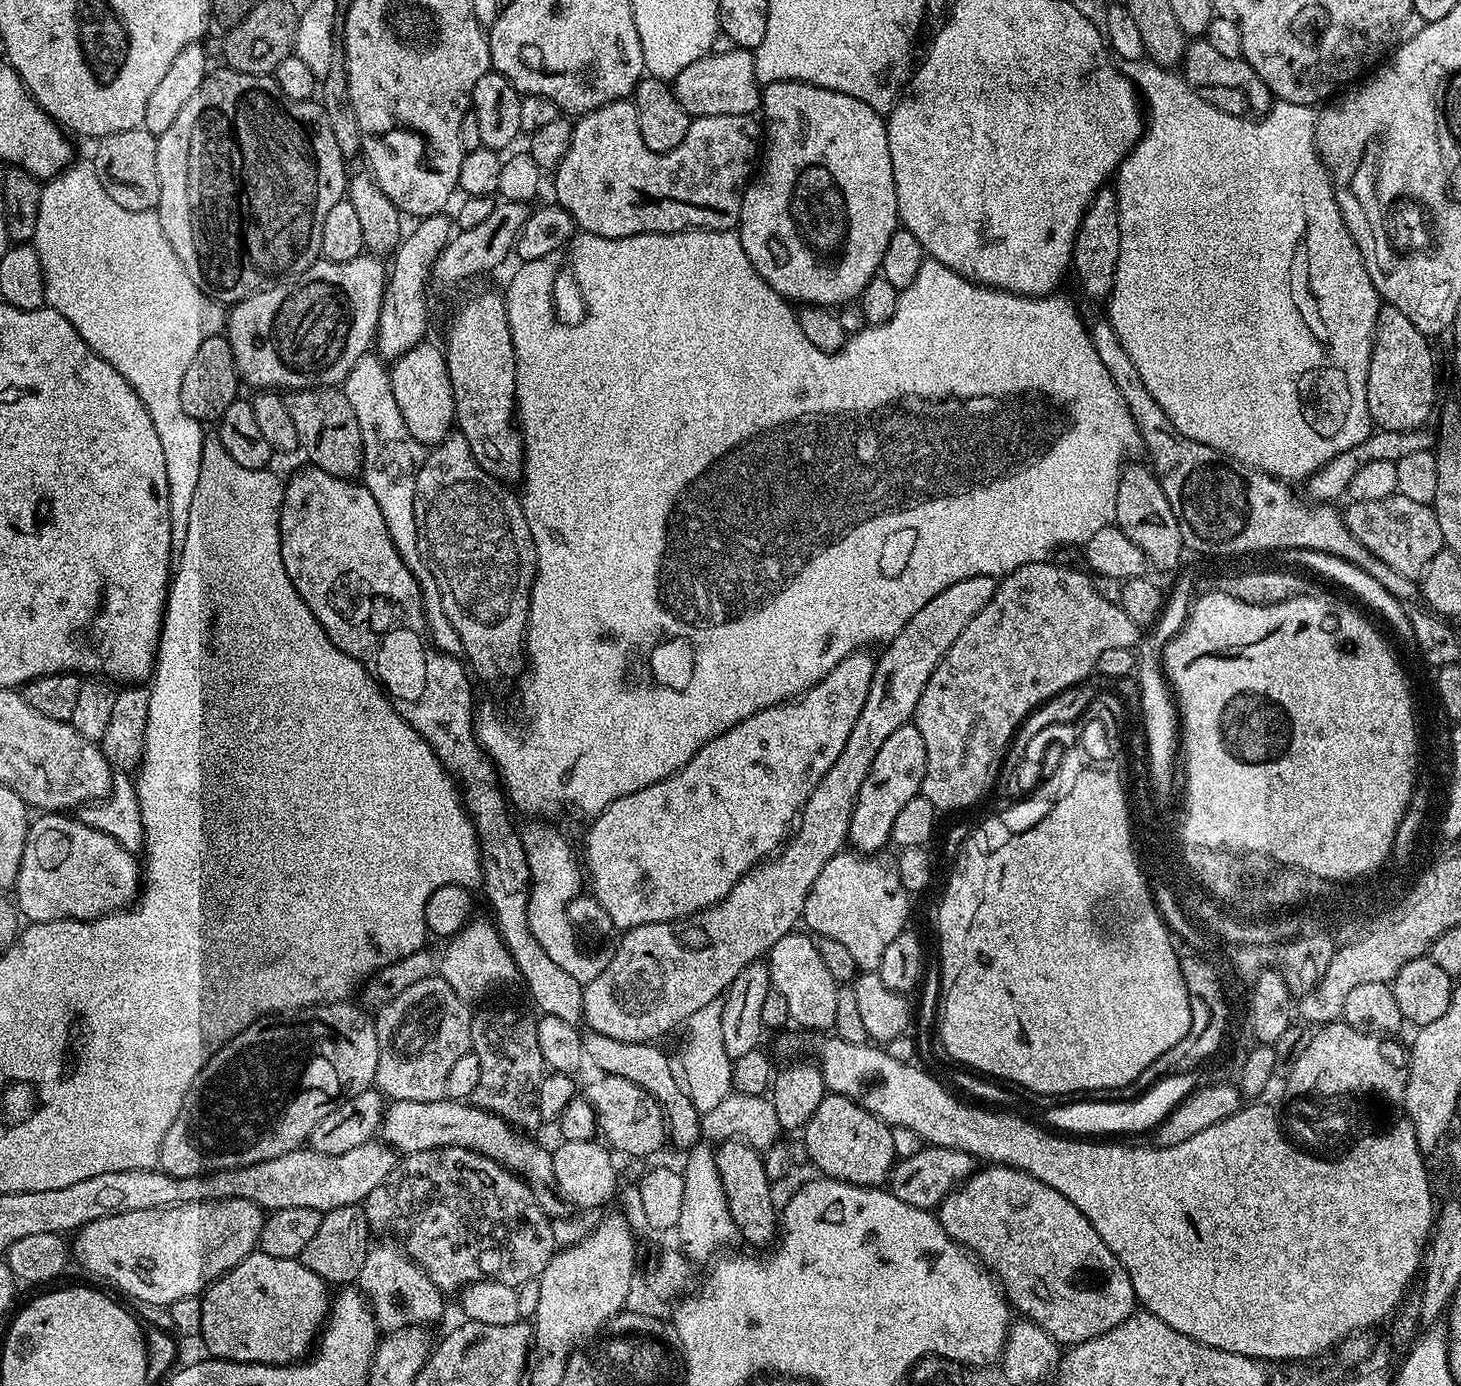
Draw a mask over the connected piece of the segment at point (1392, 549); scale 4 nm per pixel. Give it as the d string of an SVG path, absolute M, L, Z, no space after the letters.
M1402 495L1387 496L1377 500L1352 500L1349 508L1343 509L1344 521L1362 546L1370 550L1386 566L1398 570L1398 574L1416 578L1423 573L1425 566L1445 547L1441 527L1431 503L1414 502Z

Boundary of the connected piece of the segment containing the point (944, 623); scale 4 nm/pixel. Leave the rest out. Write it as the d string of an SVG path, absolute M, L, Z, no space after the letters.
M975 576L946 586L942 594L930 598L902 626L893 640L887 641L885 652L876 660L862 714L838 762L830 766L801 808L794 835L783 849L784 855L780 860L774 858L757 864L726 898L706 911L691 918L627 929L602 974L583 985L582 1020L591 1031L631 1044L659 1041L659 1036L679 1024L681 1027L702 1007L711 1007L741 970L765 957L769 949L797 927L809 890L822 867L845 847L858 792L862 790L862 782L866 782L866 774L870 774L870 766L874 766L878 750L882 750L882 742L915 717L918 698L922 698L930 674L934 674L946 650L954 646L954 638L970 626L970 618L994 598L997 583L995 576Z

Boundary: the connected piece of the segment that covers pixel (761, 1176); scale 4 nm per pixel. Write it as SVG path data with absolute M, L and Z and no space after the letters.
M740 1138L723 1141L715 1149L715 1155L726 1203L737 1233L742 1238L744 1235L744 1240L748 1244L771 1245L778 1236L778 1204L776 1208L776 1200L772 1197L774 1184L766 1178L763 1155Z

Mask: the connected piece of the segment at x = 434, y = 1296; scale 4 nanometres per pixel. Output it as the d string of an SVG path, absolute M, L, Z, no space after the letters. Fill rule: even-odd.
M380 1244L369 1247L366 1262L362 1262L362 1274L356 1279L359 1291L363 1292L377 1329L381 1333L416 1330L420 1324L432 1324L444 1316L445 1293L422 1270L403 1247L396 1244Z

